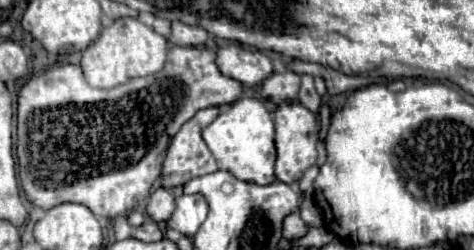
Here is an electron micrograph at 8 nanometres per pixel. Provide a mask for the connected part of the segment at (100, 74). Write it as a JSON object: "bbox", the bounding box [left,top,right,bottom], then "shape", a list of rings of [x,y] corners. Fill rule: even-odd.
{"bbox":[81,17,169,89],"shape":[[[121,17],[121,19],[115,19],[113,25],[105,27],[101,31],[99,39],[83,51],[81,67],[83,67],[85,79],[91,87],[111,89],[129,79],[147,77],[147,75],[161,71],[161,67],[167,59],[167,49],[169,49],[169,45],[167,45],[165,37],[157,35],[151,27],[143,25],[139,19]]]}

